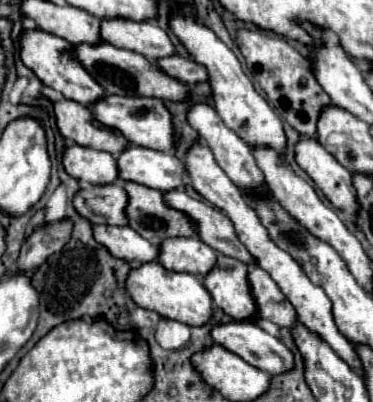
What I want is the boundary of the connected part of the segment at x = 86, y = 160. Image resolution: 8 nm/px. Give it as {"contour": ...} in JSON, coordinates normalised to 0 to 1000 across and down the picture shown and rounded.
{"contour":[[[177,361],[166,381],[166,410],[182,435],[225,460],[279,460],[316,440],[311,396],[284,376],[257,376],[214,361]]]}

